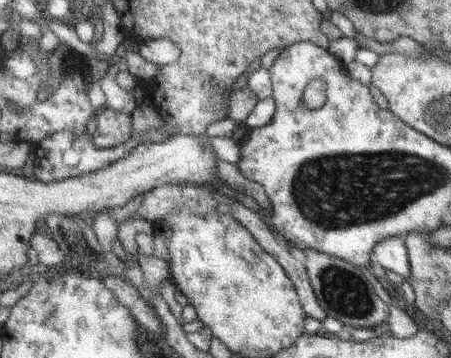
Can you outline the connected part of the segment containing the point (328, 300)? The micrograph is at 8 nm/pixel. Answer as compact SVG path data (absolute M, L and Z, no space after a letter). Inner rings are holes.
M303 249L305 254L305 269L309 276L309 283L317 296L319 307L327 313L327 318L339 320L345 328L355 329L375 328L387 322L390 309L383 301L359 267L340 259L320 253L315 249Z

